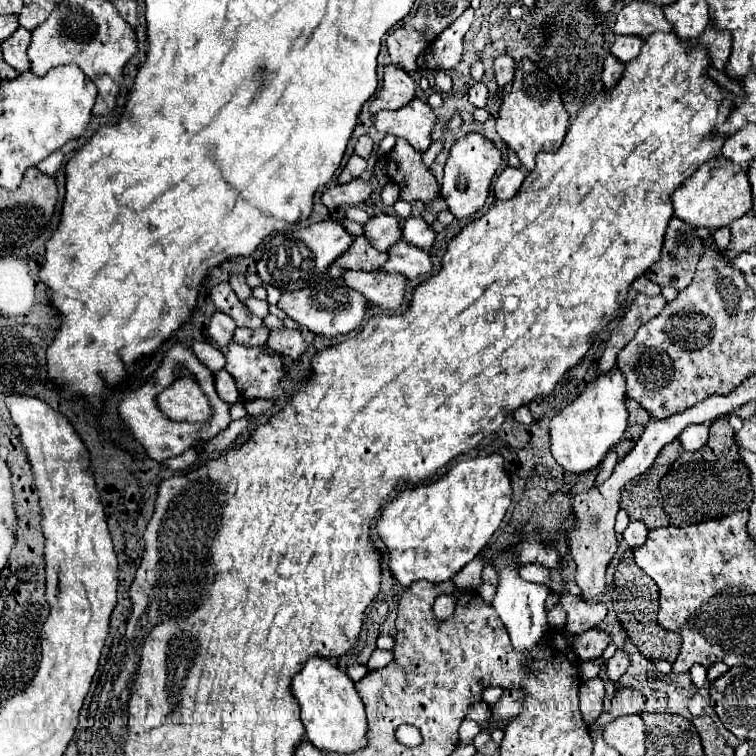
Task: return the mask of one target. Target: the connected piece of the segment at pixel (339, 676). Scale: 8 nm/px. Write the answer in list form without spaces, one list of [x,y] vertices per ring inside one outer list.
[[[312,656],[292,680],[292,694],[300,706],[300,718],[306,738],[320,750],[354,752],[366,746],[366,716],[364,704],[354,688],[354,682],[340,668],[322,656]]]

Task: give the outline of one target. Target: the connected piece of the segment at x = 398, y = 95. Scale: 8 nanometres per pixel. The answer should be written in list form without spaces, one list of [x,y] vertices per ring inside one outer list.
[[[388,64],[384,68],[384,78],[382,78],[382,88],[374,96],[370,104],[370,112],[376,114],[380,110],[398,110],[406,106],[412,98],[416,96],[416,84],[408,72],[402,68]]]

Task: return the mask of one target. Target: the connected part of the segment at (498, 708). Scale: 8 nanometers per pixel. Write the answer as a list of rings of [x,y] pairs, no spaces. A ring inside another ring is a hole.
[[[512,690],[510,694],[504,692],[502,698],[492,708],[492,720],[486,722],[482,728],[488,728],[496,720],[510,720],[510,718],[518,716],[522,712],[522,700],[524,700],[524,692],[522,690]]]

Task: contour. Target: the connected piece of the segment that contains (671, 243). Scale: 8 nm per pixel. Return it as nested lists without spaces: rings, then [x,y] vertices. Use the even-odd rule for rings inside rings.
[[[672,218],[666,230],[664,248],[658,262],[662,266],[658,272],[658,280],[664,280],[664,276],[668,276],[670,270],[674,276],[678,276],[676,280],[680,280],[680,276],[692,278],[698,260],[702,258],[704,252],[706,252],[706,242],[694,232],[694,228],[682,222],[680,218]]]

